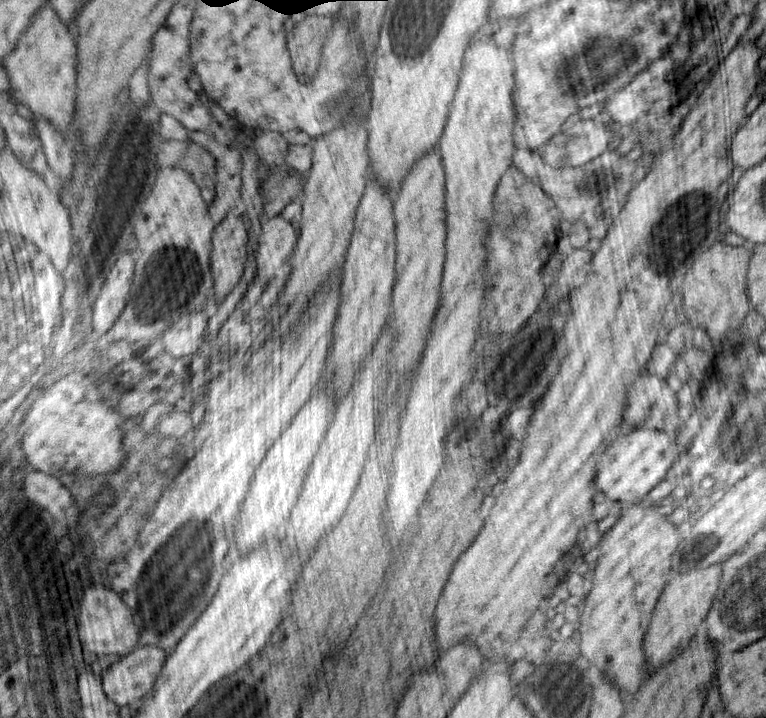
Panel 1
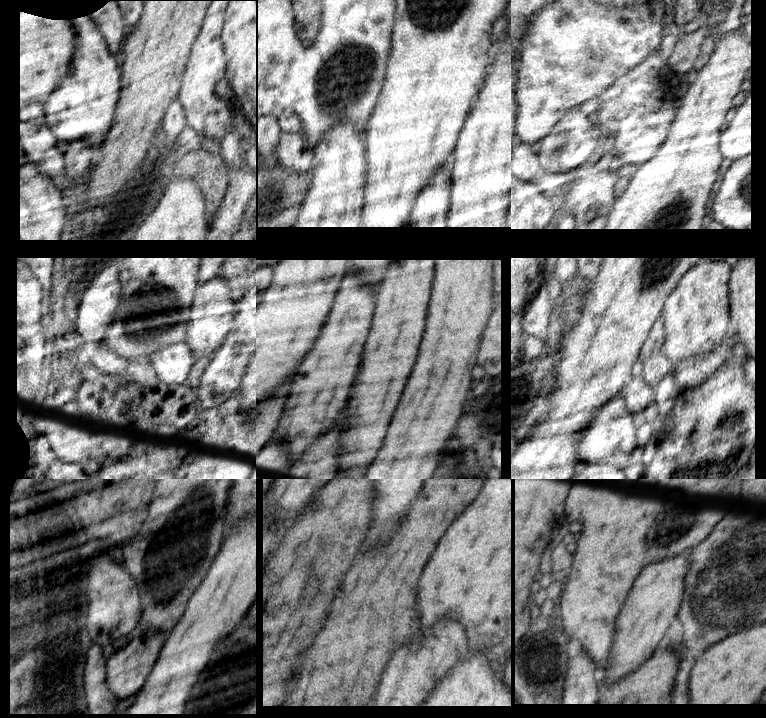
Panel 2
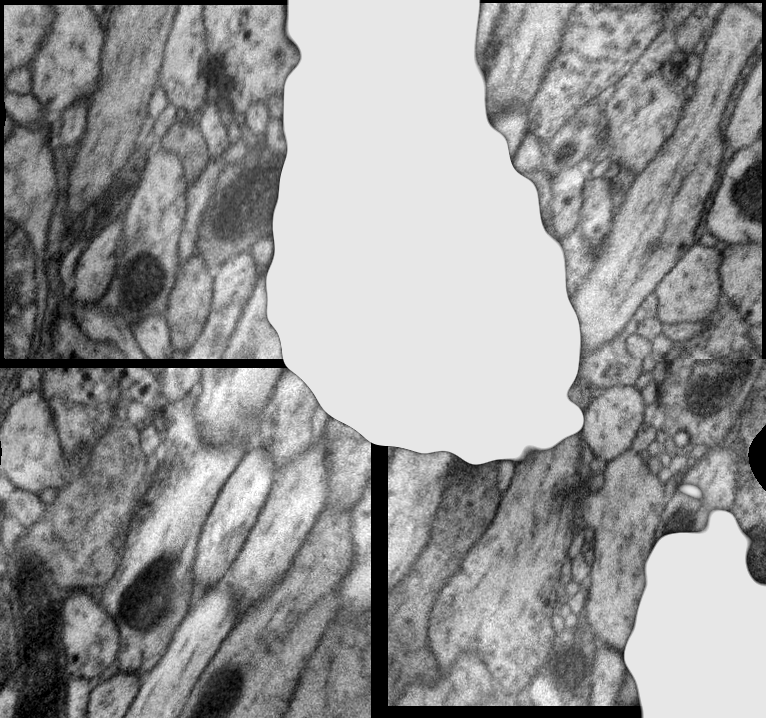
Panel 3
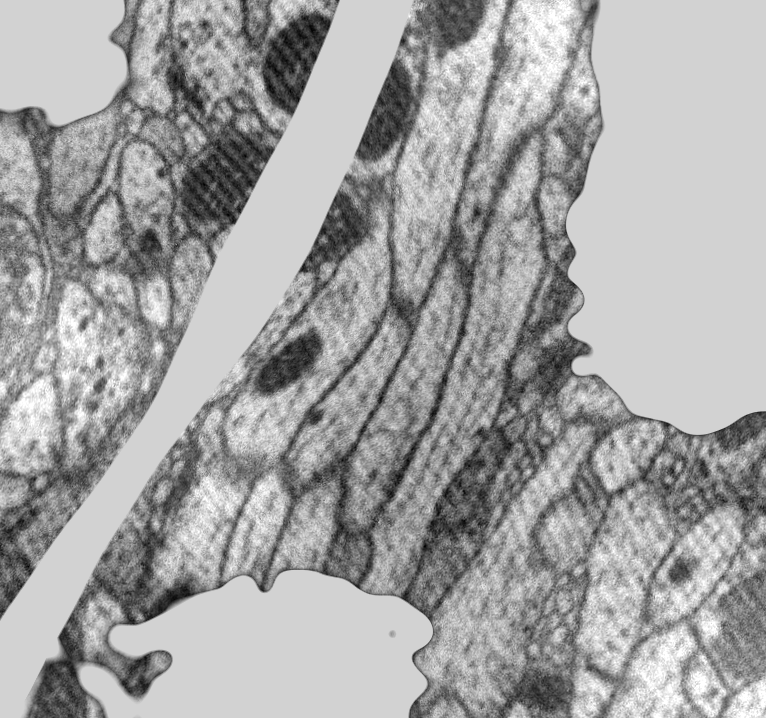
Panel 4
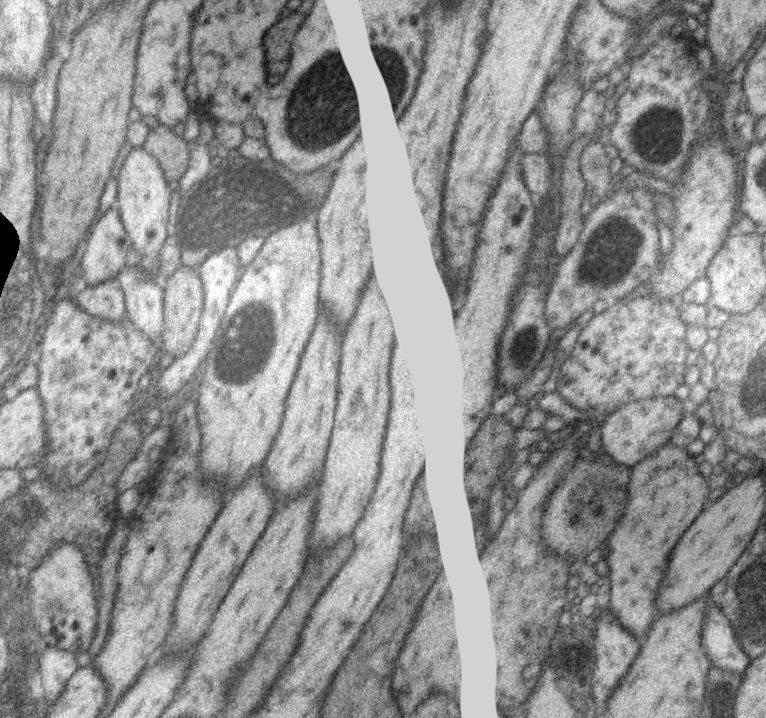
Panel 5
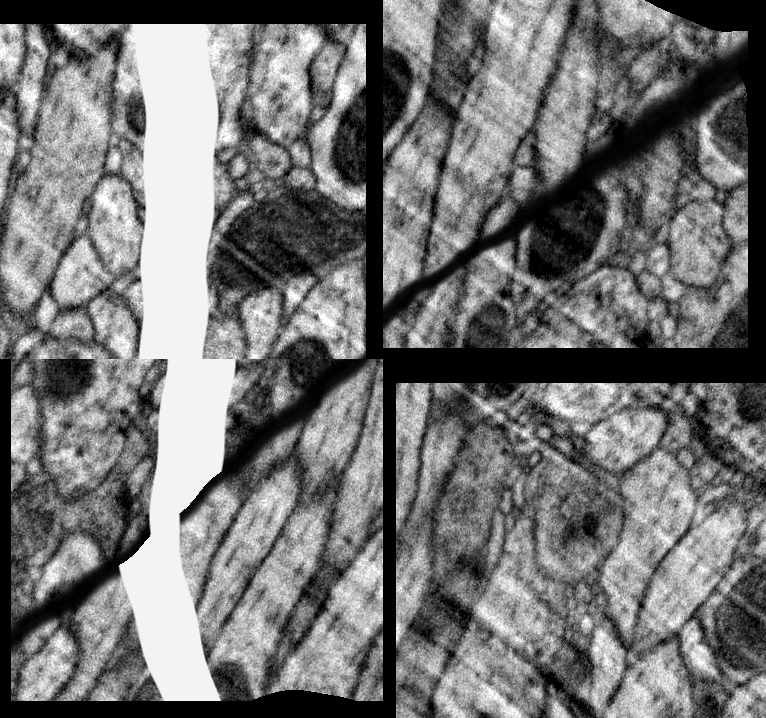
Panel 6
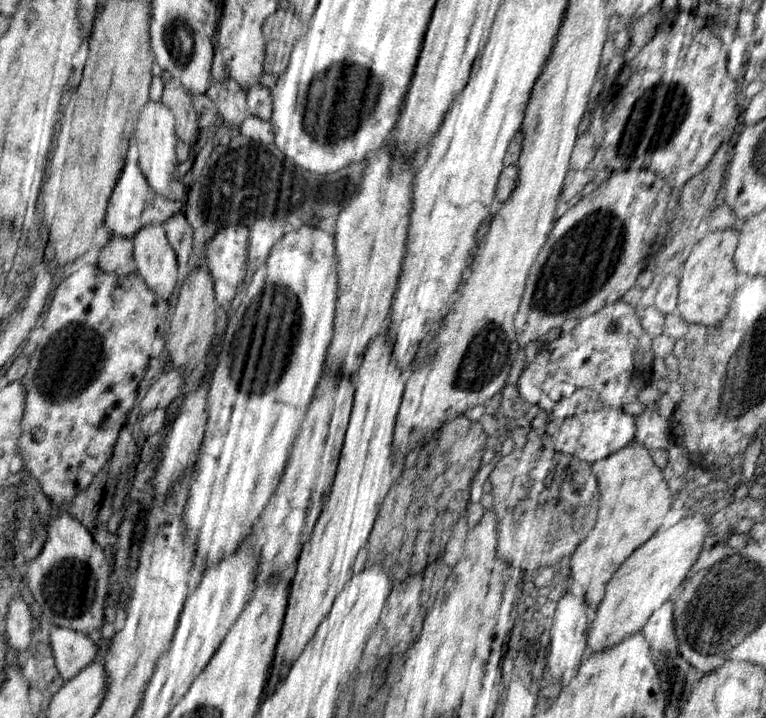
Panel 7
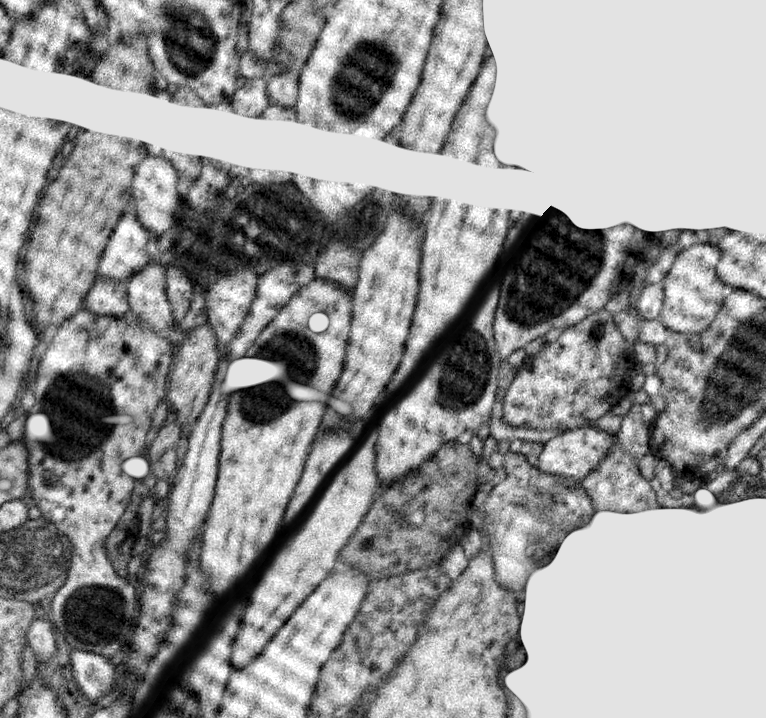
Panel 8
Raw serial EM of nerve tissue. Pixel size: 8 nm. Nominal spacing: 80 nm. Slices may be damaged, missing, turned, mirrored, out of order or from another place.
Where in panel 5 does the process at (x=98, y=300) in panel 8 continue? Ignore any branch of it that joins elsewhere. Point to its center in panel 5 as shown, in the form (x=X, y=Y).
(x=107, y=301)

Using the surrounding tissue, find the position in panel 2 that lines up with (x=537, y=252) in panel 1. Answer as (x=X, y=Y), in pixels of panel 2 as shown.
(x=523, y=300)

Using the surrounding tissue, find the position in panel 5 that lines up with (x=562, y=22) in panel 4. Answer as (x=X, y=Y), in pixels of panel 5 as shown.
(x=548, y=9)

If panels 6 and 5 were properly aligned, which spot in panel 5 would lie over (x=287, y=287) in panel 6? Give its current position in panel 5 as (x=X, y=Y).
(x=239, y=247)

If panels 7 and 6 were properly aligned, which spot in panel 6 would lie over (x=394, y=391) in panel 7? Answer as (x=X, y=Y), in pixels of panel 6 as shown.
(x=419, y=397)

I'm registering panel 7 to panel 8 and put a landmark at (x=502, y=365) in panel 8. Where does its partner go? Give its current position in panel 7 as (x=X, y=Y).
(x=519, y=352)

